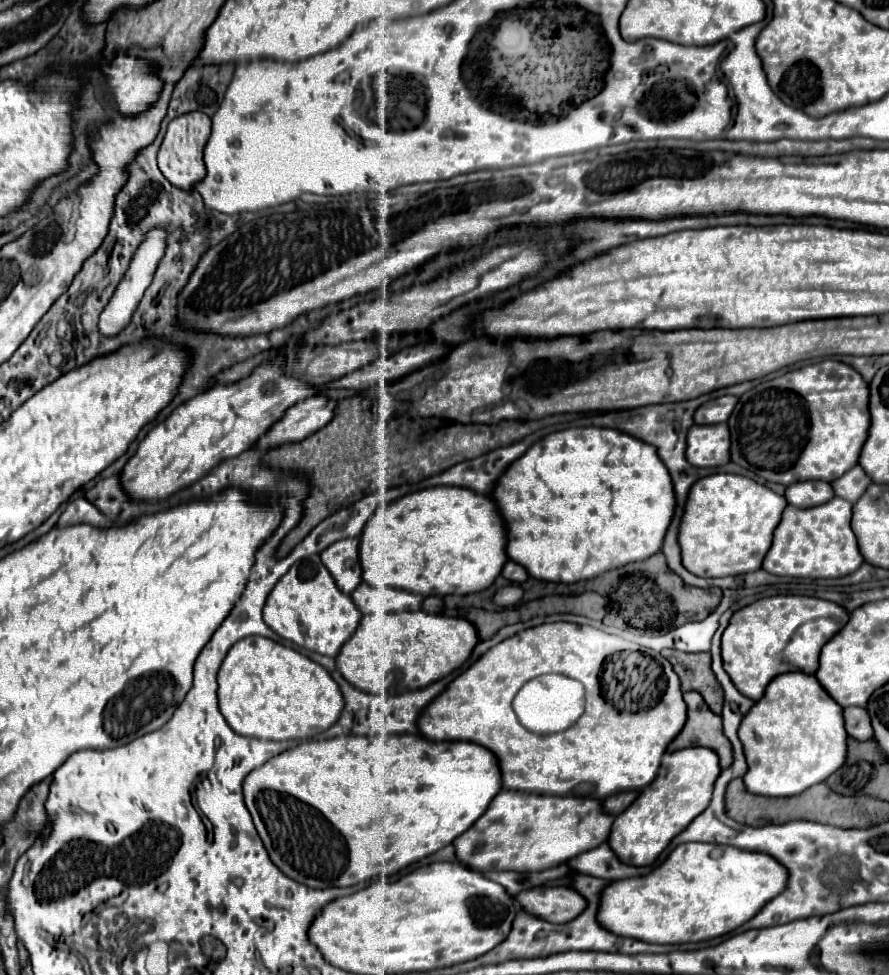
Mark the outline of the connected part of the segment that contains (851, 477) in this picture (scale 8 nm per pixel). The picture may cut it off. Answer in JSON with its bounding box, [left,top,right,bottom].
[832,466,872,504]

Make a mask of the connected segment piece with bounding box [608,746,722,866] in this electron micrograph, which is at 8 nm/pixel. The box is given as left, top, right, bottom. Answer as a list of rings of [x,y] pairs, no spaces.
[[[692,746],[664,754],[656,780],[640,792],[640,796],[634,800],[634,804],[628,806],[628,810],[616,816],[612,836],[608,838],[610,848],[620,860],[624,860],[624,864],[650,866],[670,844],[670,840],[708,808],[714,782],[720,772],[722,768],[718,756],[710,748]]]

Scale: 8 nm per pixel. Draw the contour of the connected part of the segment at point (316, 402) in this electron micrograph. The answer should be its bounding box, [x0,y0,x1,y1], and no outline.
[258,394,338,448]

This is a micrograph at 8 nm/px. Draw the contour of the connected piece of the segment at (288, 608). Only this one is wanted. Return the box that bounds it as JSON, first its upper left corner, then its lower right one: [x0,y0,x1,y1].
[264,556,360,658]

